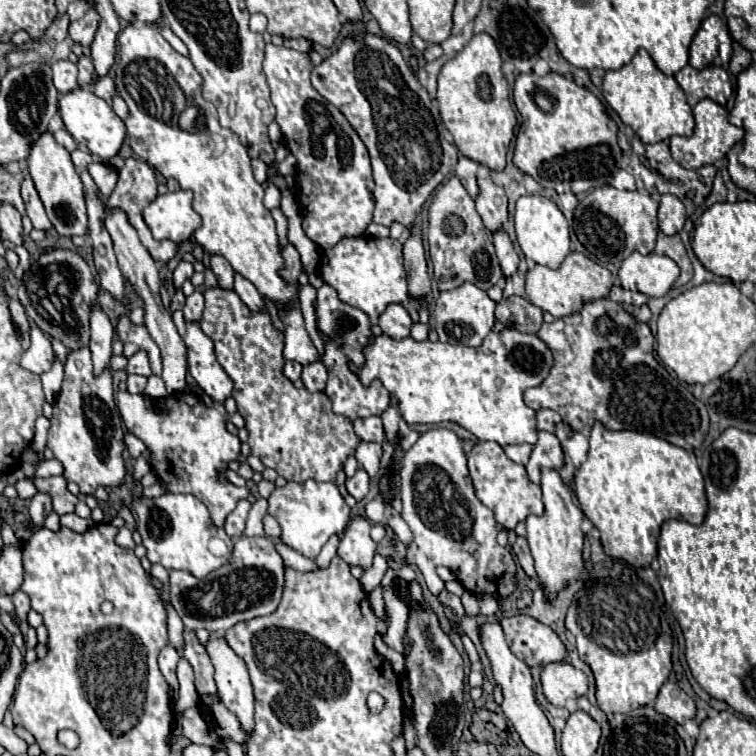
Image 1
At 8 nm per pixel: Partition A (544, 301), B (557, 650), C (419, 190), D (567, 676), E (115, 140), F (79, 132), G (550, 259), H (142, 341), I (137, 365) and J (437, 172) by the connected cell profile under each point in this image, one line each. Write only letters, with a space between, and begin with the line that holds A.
A
B
C J
D
E F
G
H
I

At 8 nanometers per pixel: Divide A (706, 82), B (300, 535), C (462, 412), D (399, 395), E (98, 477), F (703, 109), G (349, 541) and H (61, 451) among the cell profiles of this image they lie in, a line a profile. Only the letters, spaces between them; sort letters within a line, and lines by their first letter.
A
B
C D
E H
F
G

